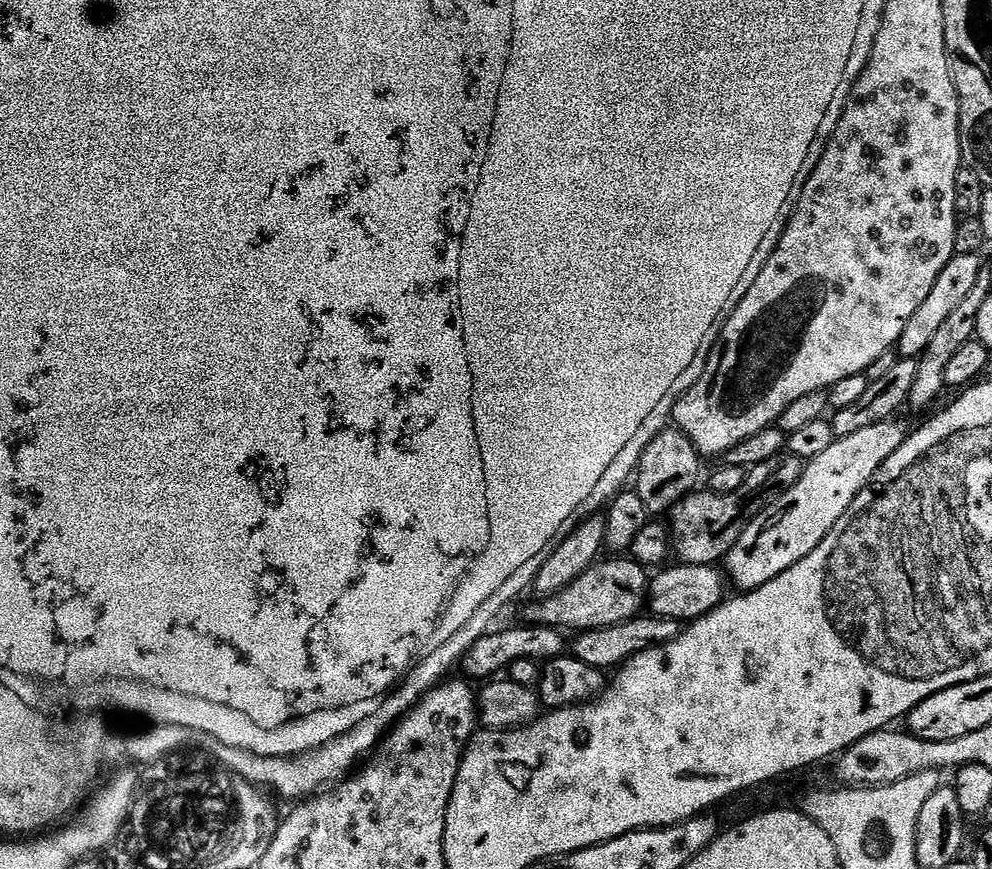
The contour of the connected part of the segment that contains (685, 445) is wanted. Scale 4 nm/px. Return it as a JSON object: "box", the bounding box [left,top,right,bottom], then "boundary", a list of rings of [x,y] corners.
{"box":[634,426,702,513],"boundary":[[[675,426],[667,427],[645,446],[644,453],[640,456],[640,465],[636,468],[634,491],[638,498],[642,498],[649,513],[667,513],[677,500],[697,487],[696,479],[700,476],[702,457],[690,438],[686,438],[686,434],[682,434]]]}

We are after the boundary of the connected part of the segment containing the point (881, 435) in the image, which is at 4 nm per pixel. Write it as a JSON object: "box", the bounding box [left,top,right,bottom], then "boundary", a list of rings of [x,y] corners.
{"box":[722,418,909,590],"boundary":[[[898,418],[882,420],[879,424],[866,426],[865,429],[850,433],[849,436],[833,439],[830,447],[822,450],[822,454],[818,454],[813,460],[809,460],[803,465],[804,473],[777,500],[770,501],[748,525],[745,523],[739,529],[740,537],[733,542],[729,552],[727,549],[722,560],[727,579],[731,583],[733,580],[740,587],[737,589],[751,590],[778,578],[778,574],[790,570],[790,566],[794,566],[802,558],[806,558],[806,554],[810,554],[810,550],[814,550],[814,546],[818,546],[818,542],[832,529],[834,522],[838,522],[838,518],[842,518],[842,514],[846,514],[850,502],[854,502],[854,498],[878,470],[878,466],[882,466],[882,462],[886,458],[890,458],[890,454],[894,450],[898,450],[898,446],[902,446],[902,442],[908,437],[909,425],[906,426],[902,421],[896,419]]]}

